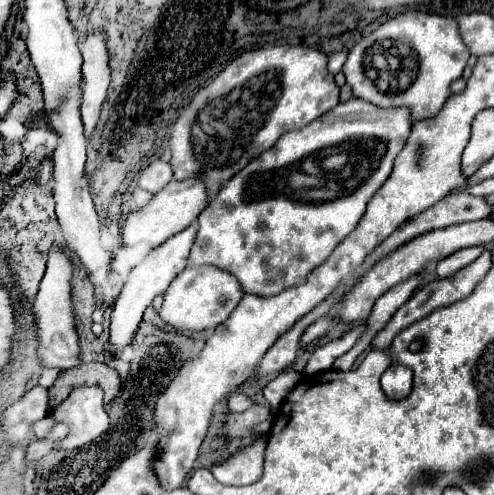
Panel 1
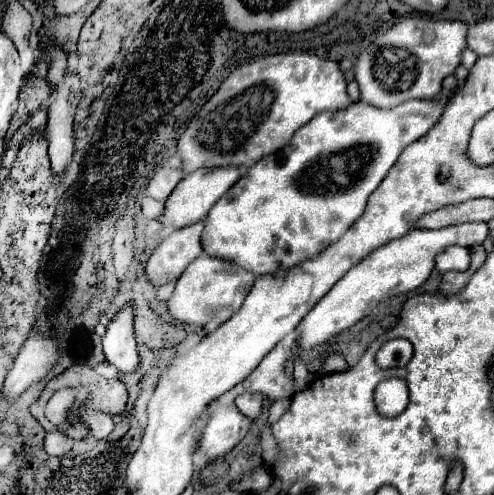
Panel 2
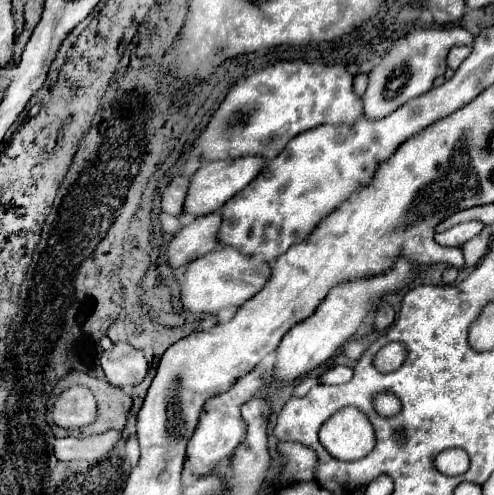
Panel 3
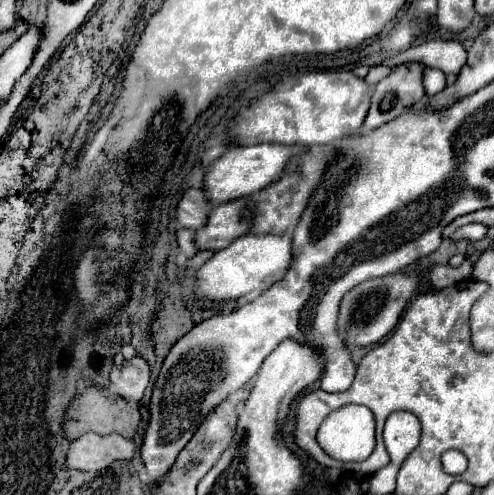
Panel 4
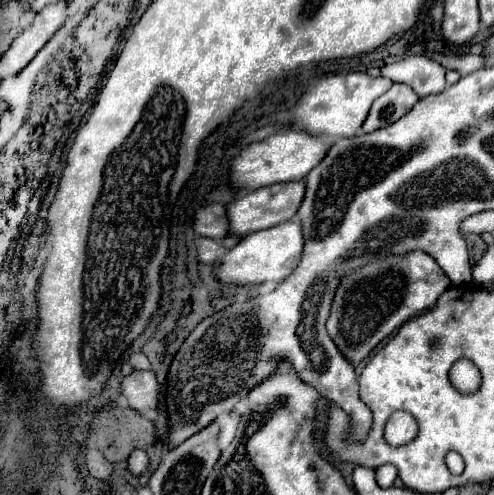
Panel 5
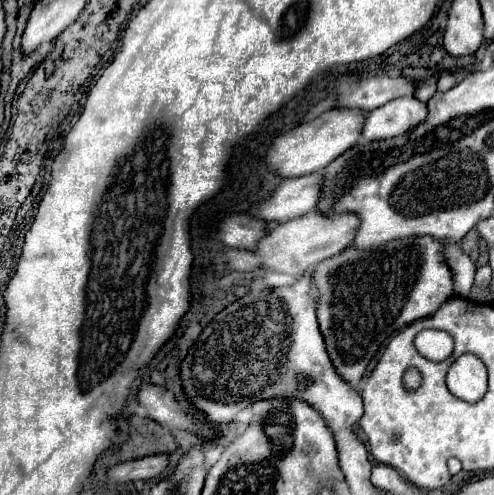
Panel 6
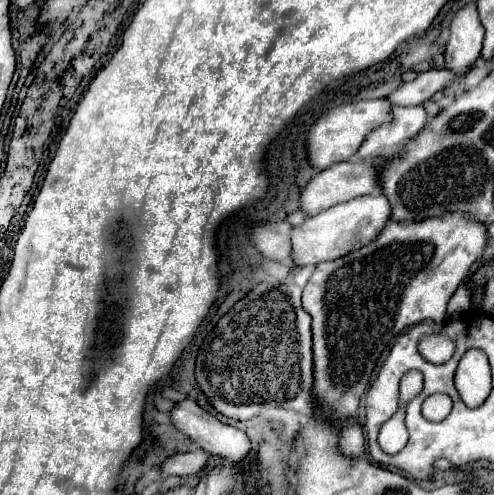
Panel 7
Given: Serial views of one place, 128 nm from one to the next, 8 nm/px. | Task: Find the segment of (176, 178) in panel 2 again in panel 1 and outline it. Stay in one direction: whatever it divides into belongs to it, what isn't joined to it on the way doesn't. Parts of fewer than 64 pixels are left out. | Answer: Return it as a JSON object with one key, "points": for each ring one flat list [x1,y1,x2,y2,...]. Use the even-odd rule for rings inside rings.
{"points":[[156,160,152,164,148,164,140,178,138,178,138,186,148,190,150,194,156,194,164,184,168,184,172,180,172,168,168,162,162,162,162,160]]}

